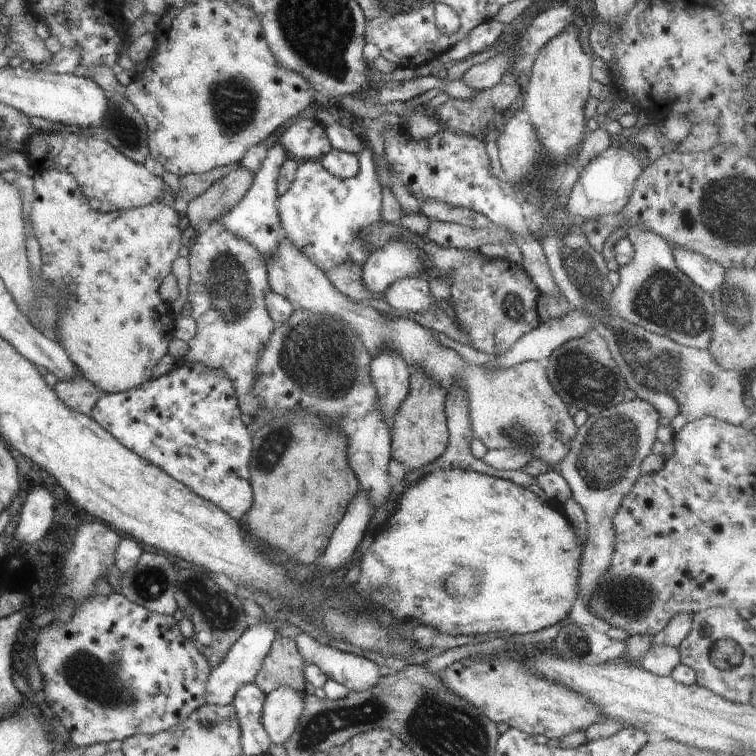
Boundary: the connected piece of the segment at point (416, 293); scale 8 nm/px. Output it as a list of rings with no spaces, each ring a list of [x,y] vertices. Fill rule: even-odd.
[[[423,275],[406,276],[390,285],[382,298],[396,310],[406,310],[410,314],[426,312],[433,305],[439,306],[430,292],[429,285],[430,281]]]

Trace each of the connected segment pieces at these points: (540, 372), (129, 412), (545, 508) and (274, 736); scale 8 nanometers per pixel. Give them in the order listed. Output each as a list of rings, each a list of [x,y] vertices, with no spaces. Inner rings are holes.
[[[282,237],[276,254],[272,258],[265,259],[270,289],[286,298],[292,304],[294,310],[306,310],[316,312],[316,314],[336,316],[338,319],[344,320],[354,330],[354,334],[360,338],[360,342],[370,352],[372,359],[382,348],[388,348],[388,346],[398,348],[400,356],[404,358],[411,369],[415,367],[422,370],[424,374],[434,378],[446,390],[451,387],[461,387],[462,391],[466,392],[468,406],[470,406],[468,410],[470,410],[473,436],[481,440],[488,450],[494,448],[525,448],[534,456],[534,459],[543,460],[548,466],[552,466],[552,470],[558,469],[562,458],[568,454],[570,446],[572,446],[577,427],[574,425],[573,416],[568,413],[567,404],[558,396],[557,392],[554,392],[552,384],[548,380],[545,363],[526,361],[518,364],[516,368],[508,368],[506,372],[504,370],[492,372],[490,368],[486,368],[486,365],[468,364],[454,349],[440,344],[436,340],[432,329],[424,328],[408,317],[401,316],[398,320],[388,320],[387,314],[377,311],[374,307],[352,302],[334,288],[322,268],[312,264],[298,250],[300,248],[296,248],[290,240]]]
[[[181,361],[171,373],[151,378],[140,388],[106,393],[89,414],[122,446],[159,466],[237,521],[254,504],[249,471],[253,436],[240,415],[230,378],[222,370],[187,361]]]
[[[436,470],[426,475],[422,480],[416,482],[402,493],[399,504],[392,510],[392,515],[387,522],[375,530],[373,542],[368,549],[364,550],[360,562],[360,573],[355,583],[356,597],[347,596],[346,602],[351,606],[352,612],[368,617],[381,626],[381,615],[385,610],[390,610],[394,618],[404,620],[404,618],[416,618],[422,624],[437,632],[459,636],[461,634],[471,635],[476,640],[482,638],[482,634],[498,634],[506,632],[509,634],[524,634],[526,632],[538,632],[544,628],[554,626],[560,621],[568,621],[568,614],[572,604],[579,594],[578,578],[579,568],[583,550],[578,542],[578,534],[574,530],[574,525],[570,524],[568,517],[561,511],[559,506],[549,502],[547,499],[537,497],[534,492],[514,484],[512,481],[496,478],[494,476],[480,474],[479,472],[458,470]],[[472,568],[480,574],[480,584],[478,578],[474,576]]]
[[[278,686],[265,694],[262,726],[274,744],[284,744],[296,730],[304,710],[305,693]]]

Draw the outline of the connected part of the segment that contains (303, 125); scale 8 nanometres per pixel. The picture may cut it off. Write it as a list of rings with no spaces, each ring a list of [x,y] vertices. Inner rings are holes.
[[[295,118],[283,127],[278,143],[288,154],[304,160],[322,158],[332,149],[324,125],[314,119]]]

